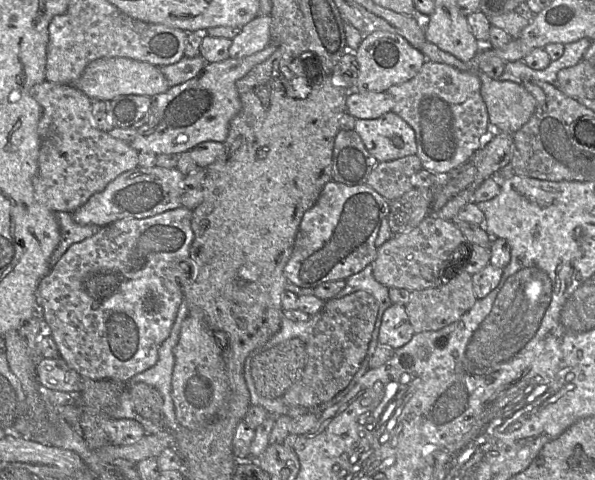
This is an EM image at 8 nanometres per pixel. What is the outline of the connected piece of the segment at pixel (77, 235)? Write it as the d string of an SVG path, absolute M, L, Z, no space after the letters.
M55 211L54 213L60 227L60 241L51 257L53 264L71 245L91 237L101 228L93 224L79 225L74 222L72 213L66 211Z

